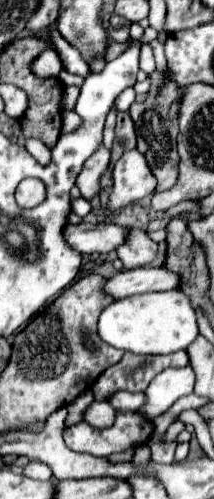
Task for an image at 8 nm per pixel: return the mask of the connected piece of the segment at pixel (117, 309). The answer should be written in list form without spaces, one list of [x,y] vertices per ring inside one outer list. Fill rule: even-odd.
[[[180,290],[138,294],[112,302],[98,320],[98,336],[102,342],[140,356],[158,356],[186,350],[198,336],[196,312]]]

